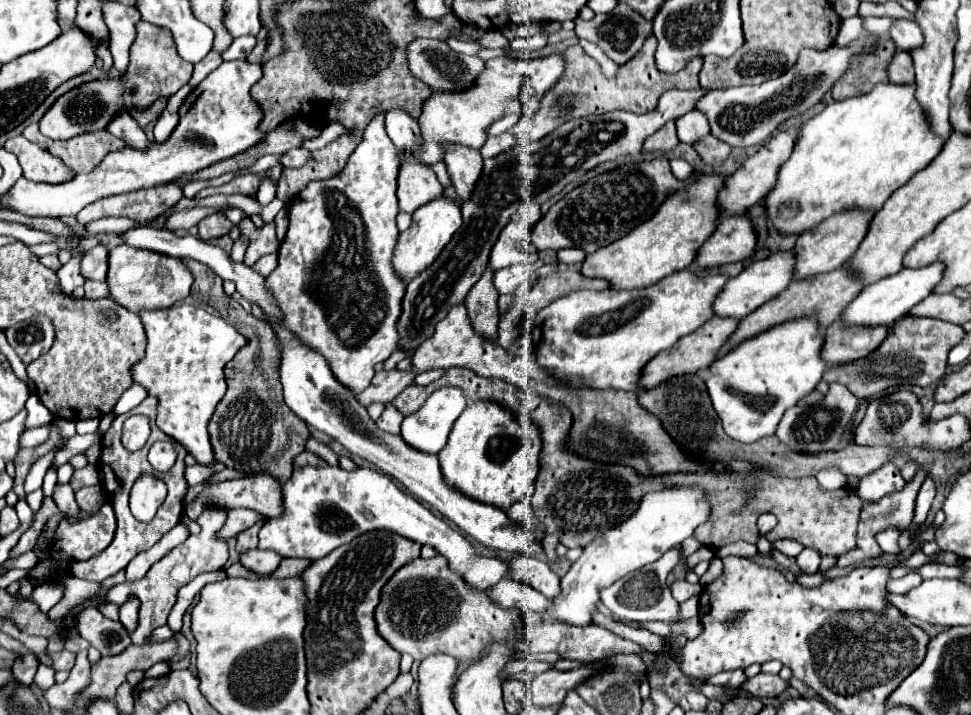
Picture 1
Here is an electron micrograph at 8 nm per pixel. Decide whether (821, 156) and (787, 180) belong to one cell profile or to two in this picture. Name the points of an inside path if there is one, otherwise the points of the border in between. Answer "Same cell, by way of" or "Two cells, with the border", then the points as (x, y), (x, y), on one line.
Same cell, by way of (803, 162)

